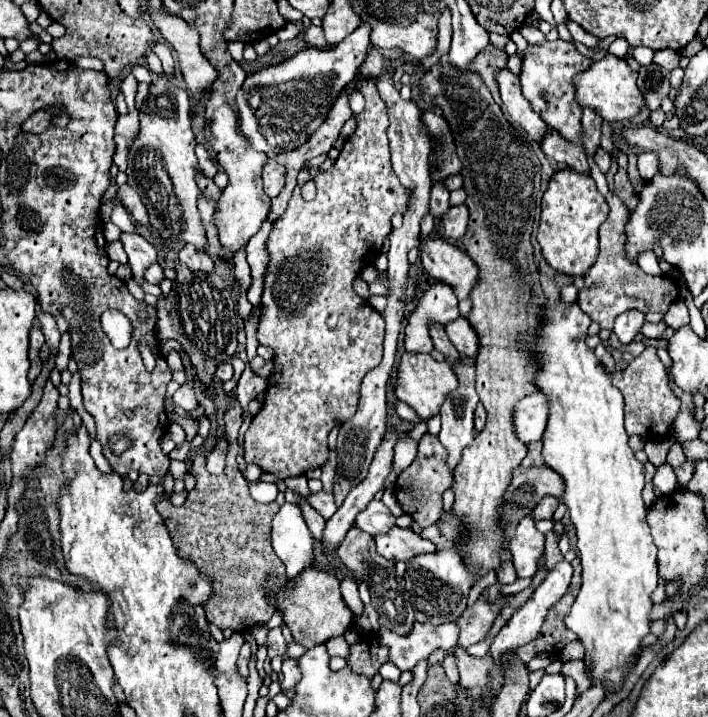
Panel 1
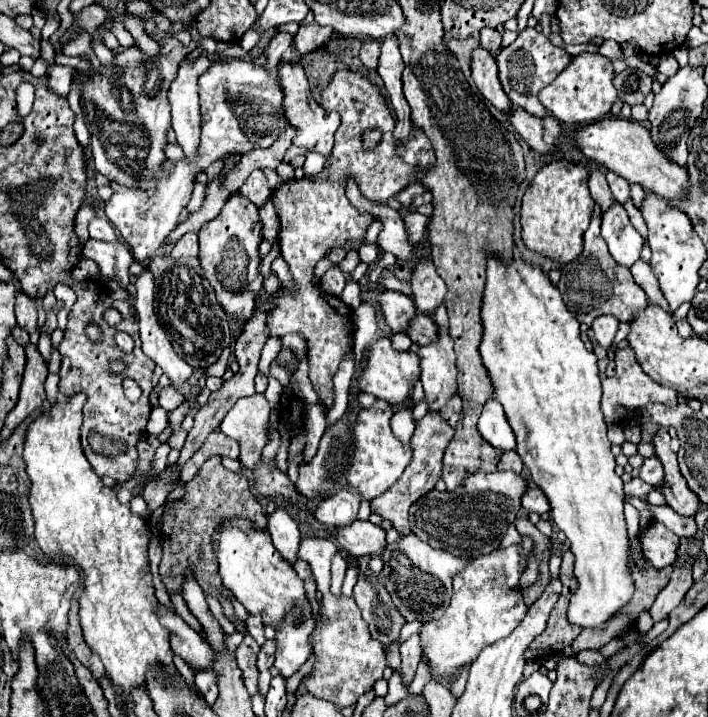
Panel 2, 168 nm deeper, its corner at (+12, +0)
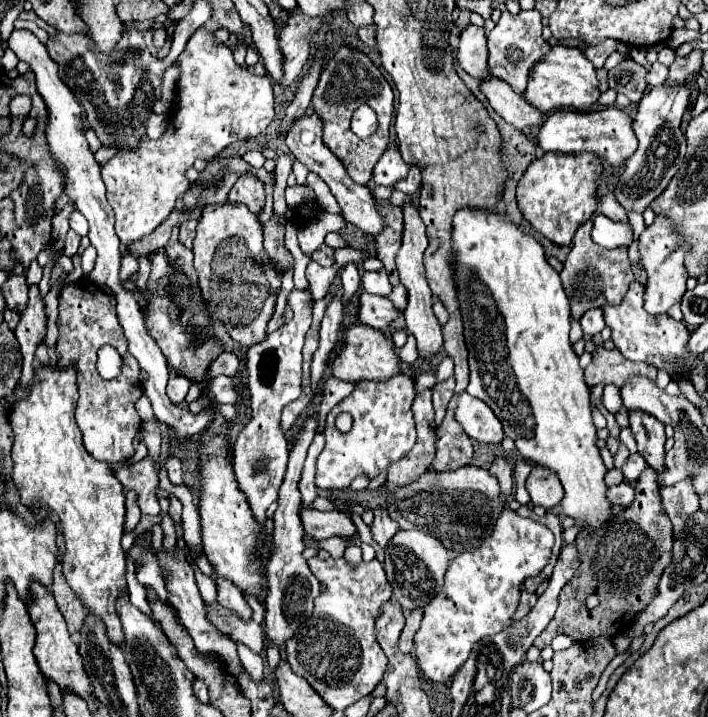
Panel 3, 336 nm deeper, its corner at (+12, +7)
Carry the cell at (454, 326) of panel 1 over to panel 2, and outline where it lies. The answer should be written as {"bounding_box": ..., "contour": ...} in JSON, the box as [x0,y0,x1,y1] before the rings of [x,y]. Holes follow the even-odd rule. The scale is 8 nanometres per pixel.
{"bounding_box":[408,313,438,345],"contour":[[[418,313],[416,319],[412,321],[412,331],[408,333],[408,337],[418,343],[418,345],[428,345],[434,343],[438,335],[438,325],[424,313]]]}

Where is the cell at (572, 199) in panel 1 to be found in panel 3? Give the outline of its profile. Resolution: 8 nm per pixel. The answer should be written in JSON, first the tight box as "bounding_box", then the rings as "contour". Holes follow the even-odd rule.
{"bounding_box":[516,154,602,246],"contour":[[[544,154],[536,158],[516,186],[516,200],[524,218],[534,230],[542,232],[550,242],[566,246],[572,242],[576,228],[588,222],[598,204],[598,184],[602,176],[602,160],[596,154]]]}

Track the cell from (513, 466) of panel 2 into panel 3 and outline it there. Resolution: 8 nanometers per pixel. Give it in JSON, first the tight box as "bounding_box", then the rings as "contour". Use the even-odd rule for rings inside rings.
{"bounding_box":[490,458,514,500],"contour":[[[498,458],[498,460],[494,460],[490,470],[498,478],[498,482],[500,482],[500,496],[504,496],[504,500],[508,500],[510,494],[512,494],[512,486],[514,486],[512,466],[504,458]]]}

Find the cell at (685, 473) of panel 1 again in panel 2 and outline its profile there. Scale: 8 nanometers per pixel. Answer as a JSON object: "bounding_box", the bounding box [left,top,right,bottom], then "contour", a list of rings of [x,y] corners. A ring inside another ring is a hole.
{"bounding_box":[640,457,664,485],"contour":[[[656,457],[646,459],[644,465],[642,465],[642,471],[640,471],[640,479],[650,483],[650,485],[664,483],[664,467],[662,467],[662,463]]]}

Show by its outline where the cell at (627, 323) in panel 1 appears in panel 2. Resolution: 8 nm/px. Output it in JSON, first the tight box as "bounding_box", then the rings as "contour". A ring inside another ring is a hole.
{"bounding_box":[592,315,620,349],"contour":[[[602,315],[602,317],[598,317],[598,319],[592,323],[594,339],[596,339],[604,349],[610,349],[612,343],[614,343],[618,325],[620,325],[620,321],[616,321],[616,317],[612,317],[612,315]]]}

